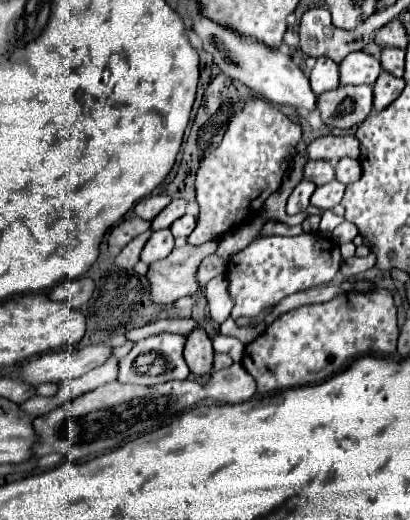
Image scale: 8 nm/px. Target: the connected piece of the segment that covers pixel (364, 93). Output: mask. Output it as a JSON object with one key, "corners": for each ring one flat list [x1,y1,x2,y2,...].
{"corners":[[339,86,335,90,323,92,317,96,317,112,323,116,325,126,349,130,355,124,363,122,373,104,373,88,371,86]]}

